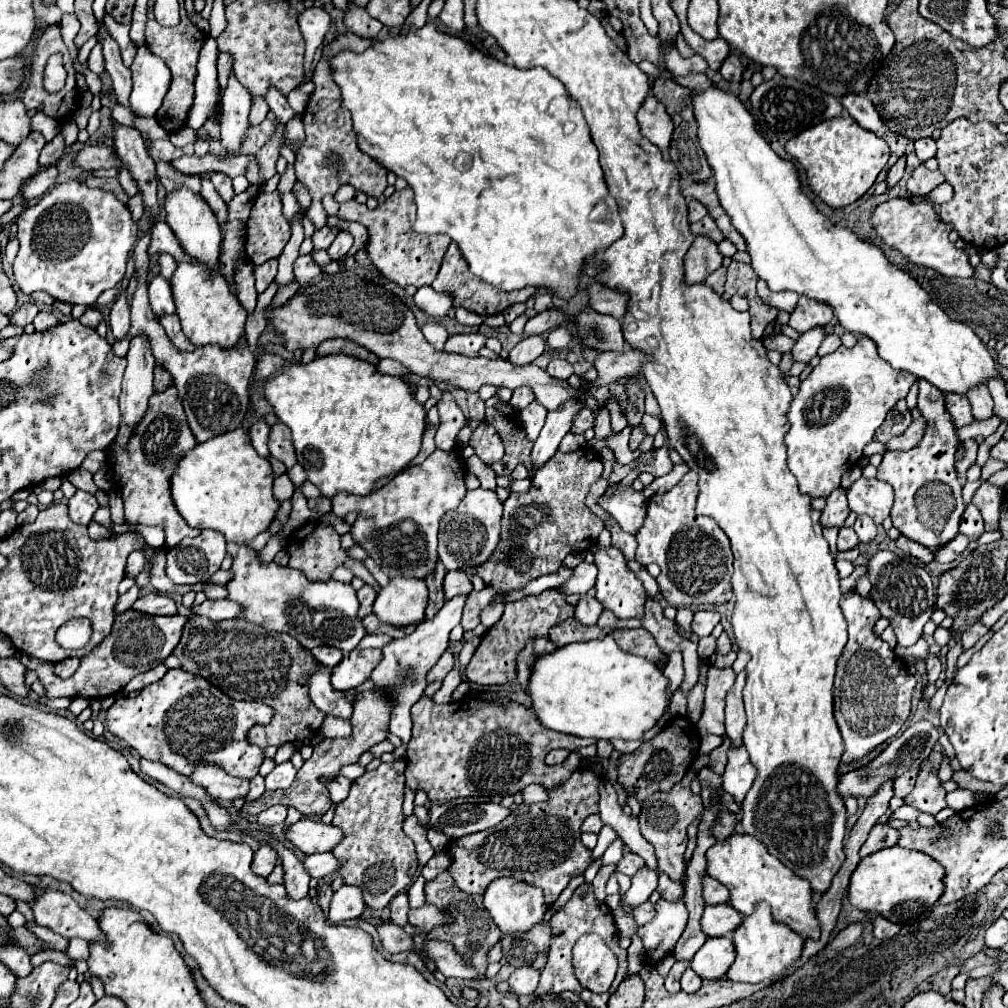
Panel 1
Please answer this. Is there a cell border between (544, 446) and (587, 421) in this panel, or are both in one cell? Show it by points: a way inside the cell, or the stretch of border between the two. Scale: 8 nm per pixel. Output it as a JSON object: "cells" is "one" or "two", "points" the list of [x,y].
{"cells":"two","points":[[570,431],[572,429],[574,418],[576,418],[576,416],[580,412],[582,412],[584,408]]}

